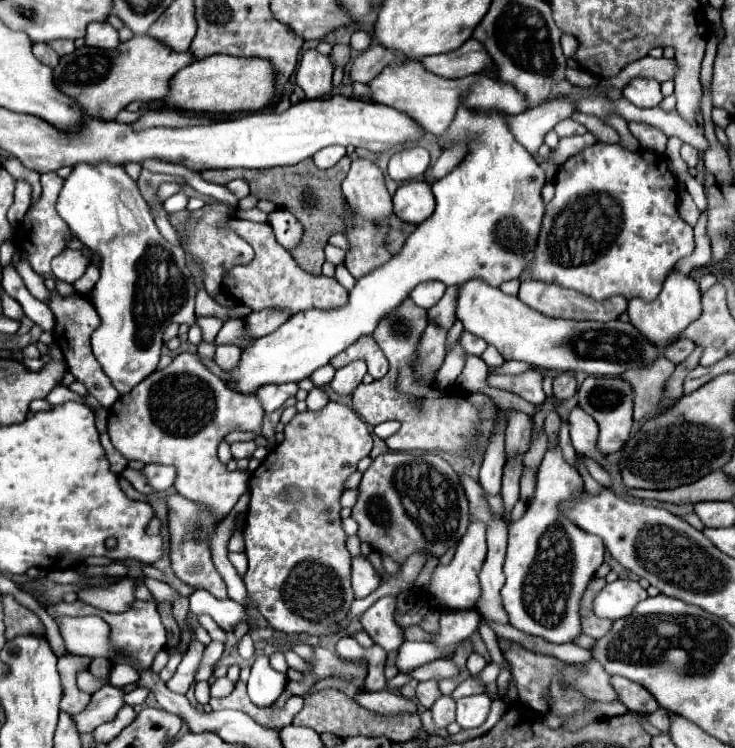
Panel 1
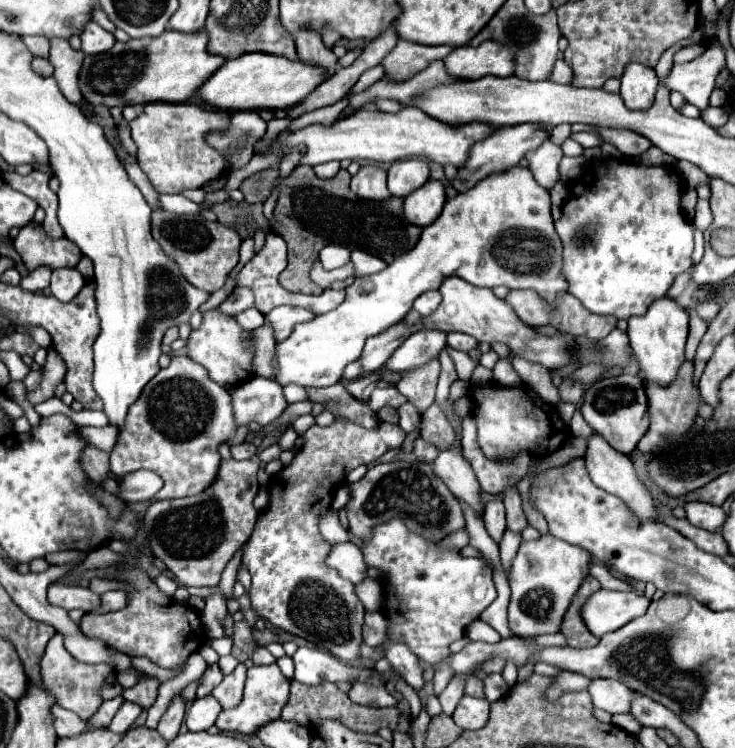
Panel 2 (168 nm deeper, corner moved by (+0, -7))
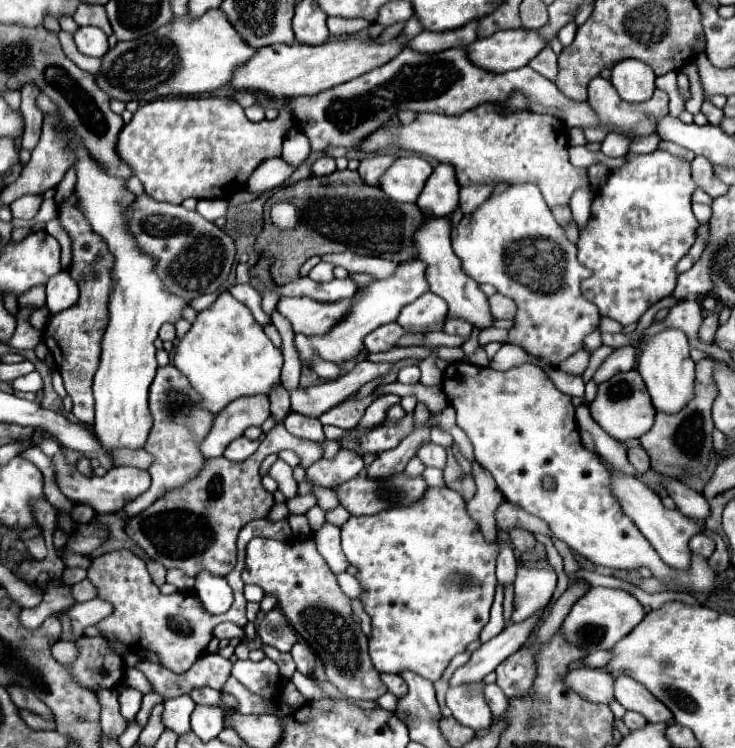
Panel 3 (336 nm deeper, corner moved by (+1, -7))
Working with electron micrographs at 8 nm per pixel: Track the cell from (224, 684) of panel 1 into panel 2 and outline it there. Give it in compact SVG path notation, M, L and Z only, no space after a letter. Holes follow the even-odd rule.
M214 695L196 699L186 713L186 725L190 731L206 731L208 727L214 725L220 711L222 707Z

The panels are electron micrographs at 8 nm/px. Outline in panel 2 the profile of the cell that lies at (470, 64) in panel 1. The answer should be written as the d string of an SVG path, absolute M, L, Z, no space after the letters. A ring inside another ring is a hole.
M484 41L480 47L458 47L444 57L444 67L450 73L468 73L460 79L480 79L482 75L512 75L512 55L500 43Z

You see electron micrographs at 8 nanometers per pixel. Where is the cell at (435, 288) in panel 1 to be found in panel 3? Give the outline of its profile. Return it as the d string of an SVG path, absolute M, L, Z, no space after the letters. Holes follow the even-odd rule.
M425 293L413 303L405 305L397 317L397 323L411 333L441 331L447 317L447 303L435 293Z

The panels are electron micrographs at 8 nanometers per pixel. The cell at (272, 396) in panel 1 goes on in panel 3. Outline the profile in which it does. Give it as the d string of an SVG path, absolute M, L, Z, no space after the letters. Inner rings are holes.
M255 395L247 399L237 399L229 403L217 417L209 435L201 441L199 451L205 459L221 457L231 439L243 435L251 425L263 425L269 417L269 399L265 395Z

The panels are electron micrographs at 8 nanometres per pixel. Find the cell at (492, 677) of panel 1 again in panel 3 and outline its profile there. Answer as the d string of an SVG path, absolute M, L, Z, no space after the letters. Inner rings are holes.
M599 649L599 651L593 651L593 654L588 655L584 662L589 667L603 668L611 658L612 654L609 651Z

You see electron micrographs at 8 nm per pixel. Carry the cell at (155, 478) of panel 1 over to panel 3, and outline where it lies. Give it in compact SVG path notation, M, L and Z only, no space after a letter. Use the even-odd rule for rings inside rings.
M47 435L43 439L37 441L39 443L39 449L53 461L53 467L55 467L55 475L57 475L57 487L59 491L73 503L77 505L89 505L95 513L115 513L115 511L121 511L125 503L133 501L135 497L139 497L143 491L147 491L147 487L151 485L151 475L147 471L139 471L135 467L113 467L107 471L107 475L103 477L87 477L83 473L77 471L75 465L67 463L63 453L61 453L61 447L57 441L49 439Z

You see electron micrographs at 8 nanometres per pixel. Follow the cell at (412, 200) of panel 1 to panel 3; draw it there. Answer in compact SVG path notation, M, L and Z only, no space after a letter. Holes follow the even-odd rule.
M439 163L425 183L423 193L417 199L419 209L425 215L445 217L451 215L459 205L459 183L455 179L455 169L449 163Z

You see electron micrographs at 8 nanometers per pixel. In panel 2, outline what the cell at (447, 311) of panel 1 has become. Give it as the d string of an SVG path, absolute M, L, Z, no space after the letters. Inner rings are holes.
M422 329L410 335L386 361L386 367L394 373L408 371L412 367L424 365L428 359L438 357L446 345L446 331Z

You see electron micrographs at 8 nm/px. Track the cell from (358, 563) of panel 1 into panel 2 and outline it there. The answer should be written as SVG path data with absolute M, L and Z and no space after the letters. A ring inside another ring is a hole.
M342 543L332 547L326 563L334 567L344 579L352 581L354 585L360 585L368 577L368 567L364 563L362 551L354 543Z

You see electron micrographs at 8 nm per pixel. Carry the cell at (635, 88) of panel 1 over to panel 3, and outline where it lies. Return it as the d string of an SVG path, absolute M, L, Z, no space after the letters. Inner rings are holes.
M623 59L611 69L611 85L623 101L643 103L655 91L655 73L639 59Z

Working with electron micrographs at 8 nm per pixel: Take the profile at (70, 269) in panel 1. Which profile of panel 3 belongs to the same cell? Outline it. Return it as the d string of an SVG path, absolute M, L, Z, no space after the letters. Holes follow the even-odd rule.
M67 271L55 275L47 283L47 309L51 315L73 307L79 299L77 283L67 275Z

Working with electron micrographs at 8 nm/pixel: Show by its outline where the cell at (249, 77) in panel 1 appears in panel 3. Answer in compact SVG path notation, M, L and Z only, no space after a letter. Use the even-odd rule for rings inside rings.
M403 35L393 37L391 41L377 39L343 39L343 41L325 41L323 45L269 45L257 49L257 55L251 57L239 71L235 71L231 89L267 93L277 99L289 99L297 95L317 95L335 85L357 79L377 67L383 67L395 59L407 41Z

